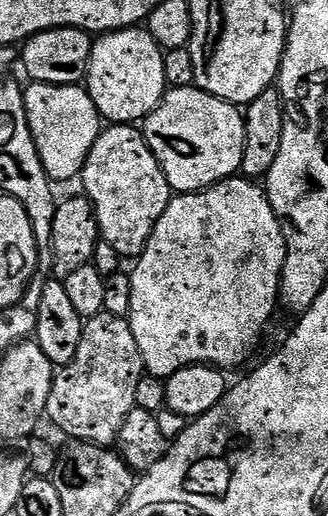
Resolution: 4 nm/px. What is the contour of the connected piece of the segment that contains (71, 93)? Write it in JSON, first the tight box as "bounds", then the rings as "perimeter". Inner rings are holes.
{"bounds":[25,84,104,181],"perimeter":[[[36,84],[25,85],[26,117],[36,150],[40,154],[42,168],[51,181],[74,180],[82,175],[88,154],[102,133],[104,121],[99,116],[85,87],[77,84]]]}

